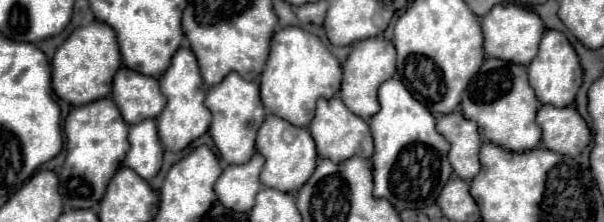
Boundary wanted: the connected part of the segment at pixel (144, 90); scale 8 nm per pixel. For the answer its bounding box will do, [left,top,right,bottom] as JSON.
[112,67,166,125]

